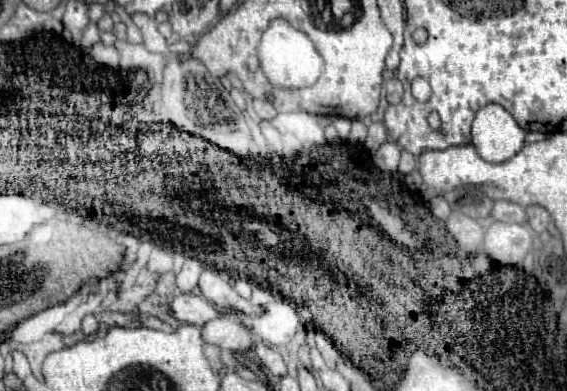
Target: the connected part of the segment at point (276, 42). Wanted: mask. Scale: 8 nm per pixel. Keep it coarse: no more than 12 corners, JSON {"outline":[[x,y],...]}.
{"outline":[[285,18],[263,32],[259,64],[277,88],[307,88],[323,58]]}

